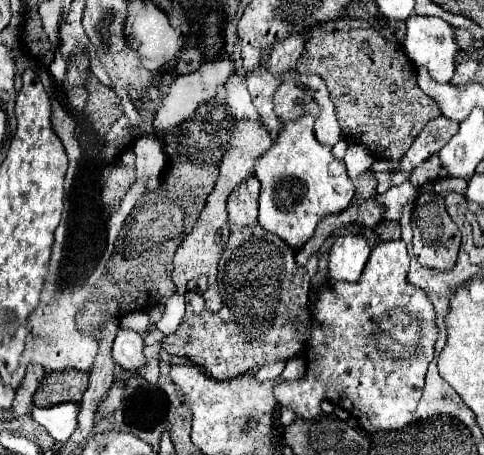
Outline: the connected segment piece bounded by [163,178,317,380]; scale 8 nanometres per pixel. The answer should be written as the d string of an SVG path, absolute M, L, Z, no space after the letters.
M249 178L245 180L241 186L237 186L233 190L233 194L229 196L229 202L227 202L227 212L229 212L229 226L231 226L231 234L229 234L229 240L227 240L227 246L225 250L221 252L221 258L219 258L219 294L221 294L221 300L223 300L223 308L219 312L209 312L205 308L205 300L203 298L187 298L185 294L185 300L187 300L187 312L183 316L183 322L179 324L177 332L171 334L171 336L165 336L163 338L163 348L165 352L173 354L173 356L185 356L189 358L193 364L201 366L203 370L207 370L213 378L217 380L227 380L227 378L233 378L233 376L239 376L239 374L245 374L245 372L253 372L257 366L265 364L265 362L275 362L275 360L289 360L289 358L295 358L305 342L307 342L307 332L309 332L309 314L307 314L307 294L309 294L309 284L311 284L311 278L315 276L315 264L317 264L317 256L311 256L307 266L305 268L299 268L295 264L295 252L291 248L287 248L287 244L283 244L283 240L279 240L277 236L265 232L259 222L257 222L257 200L259 200L259 180L257 178Z

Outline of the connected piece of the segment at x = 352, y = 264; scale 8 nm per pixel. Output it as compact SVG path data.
M343 234L329 252L329 278L339 282L357 282L371 254L365 238Z

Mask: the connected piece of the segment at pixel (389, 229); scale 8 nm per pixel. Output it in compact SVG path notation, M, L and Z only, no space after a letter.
M383 220L377 228L375 228L379 240L399 240L401 238L401 228L399 222L387 222Z

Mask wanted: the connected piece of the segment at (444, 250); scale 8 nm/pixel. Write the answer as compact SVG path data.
M435 192L419 194L411 216L411 228L413 228L413 252L419 264L437 270L449 270L451 266L455 266L459 244L461 244L461 232L457 224L451 220L451 216L447 216L445 200L441 194Z

